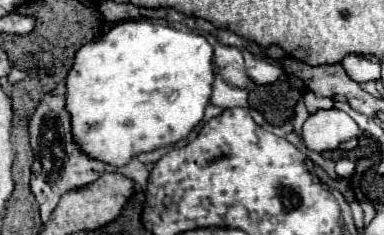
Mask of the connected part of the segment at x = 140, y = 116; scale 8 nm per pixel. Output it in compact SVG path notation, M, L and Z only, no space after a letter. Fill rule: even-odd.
M124 21L124 23L114 25L106 35L102 35L96 41L90 41L78 49L74 67L70 69L70 73L66 77L66 99L68 99L68 111L72 115L72 133L76 135L76 139L80 139L80 143L84 143L84 151L88 151L88 155L92 155L94 159L104 159L106 163L112 163L112 165L126 165L138 153L152 151L152 149L158 149L164 145L172 145L172 143L184 139L202 121L204 109L210 101L212 83L214 83L212 57L214 57L212 45L202 35L196 35L190 31L178 31L174 27L160 25L154 21Z

